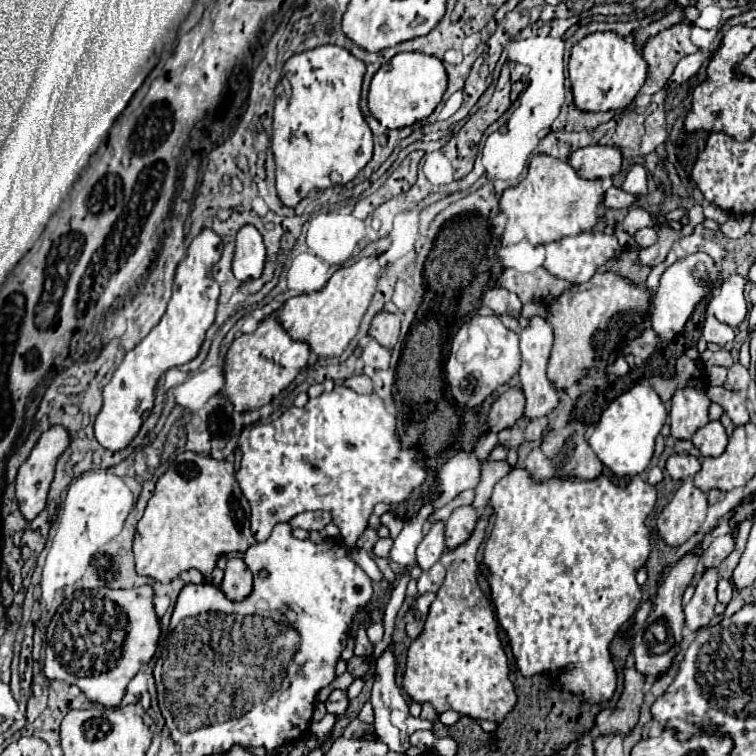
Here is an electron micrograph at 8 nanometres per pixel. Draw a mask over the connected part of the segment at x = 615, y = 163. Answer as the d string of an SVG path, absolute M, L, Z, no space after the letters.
M587 145L571 153L571 167L585 179L613 177L621 169L621 151L609 145Z

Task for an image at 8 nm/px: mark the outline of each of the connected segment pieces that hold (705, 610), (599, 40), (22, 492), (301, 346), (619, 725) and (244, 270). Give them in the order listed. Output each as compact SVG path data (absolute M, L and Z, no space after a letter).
M717 567L707 569L695 587L693 599L685 605L685 625L691 631L705 627L713 619L713 607L717 605L717 583L719 573Z
M597 31L583 37L571 49L569 79L575 105L581 111L609 111L627 107L647 79L647 61L637 51L633 39L619 37L613 31Z
M51 427L47 429L37 445L33 447L31 455L27 457L27 461L19 467L19 473L17 473L17 503L19 503L19 509L21 509L21 515L27 519L27 521L33 521L43 509L45 509L45 503L47 503L47 493L49 493L51 481L53 481L53 471L55 471L55 463L59 459L59 455L67 449L69 445L69 435L63 427Z
M275 315L263 319L255 333L235 337L225 357L225 391L229 393L235 409L249 411L269 403L297 377L297 373L307 365L309 355L309 343L293 341Z
M625 667L625 689L619 697L619 703L615 707L605 707L603 711L599 711L595 719L595 725L601 731L601 735L627 735L635 727L639 719L639 707L643 703L643 685L645 675L639 673L635 667Z
M245 225L237 233L235 255L233 255L233 275L237 281L259 279L265 265L265 245L261 233L253 225Z

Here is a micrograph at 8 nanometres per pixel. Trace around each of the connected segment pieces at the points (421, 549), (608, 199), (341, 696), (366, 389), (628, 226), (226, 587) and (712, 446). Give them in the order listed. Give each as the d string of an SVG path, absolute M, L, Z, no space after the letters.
M437 521L417 547L417 565L425 571L431 569L445 551L445 523Z
M609 185L605 191L605 207L609 207L609 209L629 207L635 199L637 199L635 195L629 195L629 193L621 191L619 187L613 187L613 185Z
M335 689L329 699L325 701L327 705L327 713L335 715L335 717L345 717L345 711L349 707L349 699L347 699L347 693L341 691L341 689Z
M353 375L345 381L345 387L353 389L355 393L373 393L373 381L367 375Z
M629 209L629 213L627 213L627 217L623 219L623 229L629 233L629 235L633 235L635 231L639 231L639 229L643 229L643 227L651 227L651 217L649 217L649 213L645 211L645 209Z
M233 557L227 561L221 591L231 601L243 601L245 597L249 597L249 593L253 591L253 577L251 577L247 565L243 563L243 559Z
M709 421L697 433L691 437L693 445L701 451L703 457L717 457L725 451L727 445L727 433L721 425L721 421Z

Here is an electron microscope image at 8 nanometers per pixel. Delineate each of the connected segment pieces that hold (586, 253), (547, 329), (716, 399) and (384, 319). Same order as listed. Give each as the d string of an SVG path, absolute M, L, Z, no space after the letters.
M587 231L587 233L579 233L575 237L563 237L561 241L549 243L549 245L545 245L545 251L547 251L547 257L545 257L543 267L551 275L561 277L565 281L573 281L573 283L585 283L595 275L597 267L601 267L611 257L615 257L621 251L621 247L619 247L615 235L607 235L601 231Z
M531 319L529 327L521 331L521 369L519 369L519 381L521 381L521 389L523 389L523 395L527 399L527 405L525 405L525 415L529 417L541 417L541 415L549 415L559 399L557 399L557 393L553 389L553 385L549 383L547 379L547 363L549 363L549 355L551 355L551 345L553 345L553 327L549 325L549 321L545 319Z
M709 387L707 389L707 395L713 403L719 403L725 413L731 417L731 421L735 425L743 425L749 421L749 413L747 413L747 407L743 403L743 397L735 391L729 391L725 387Z
M377 313L371 323L371 337L375 337L383 347L391 349L399 341L399 329L401 329L401 317L393 313Z

